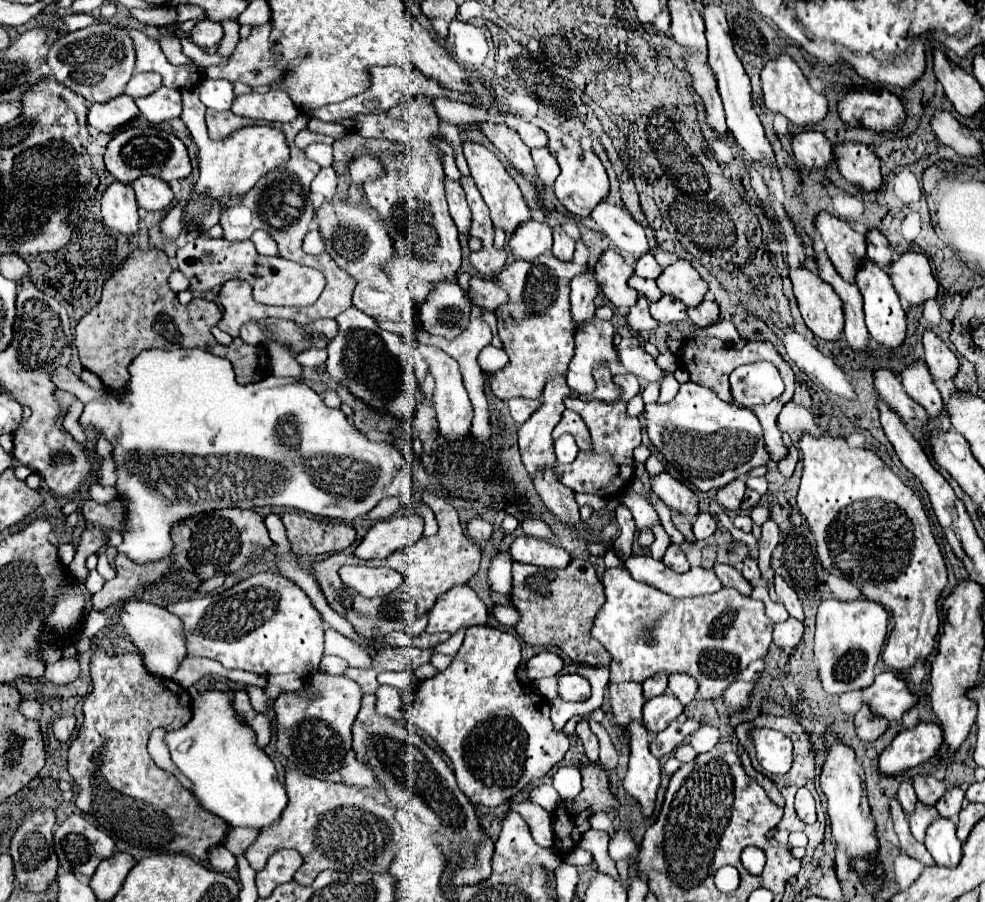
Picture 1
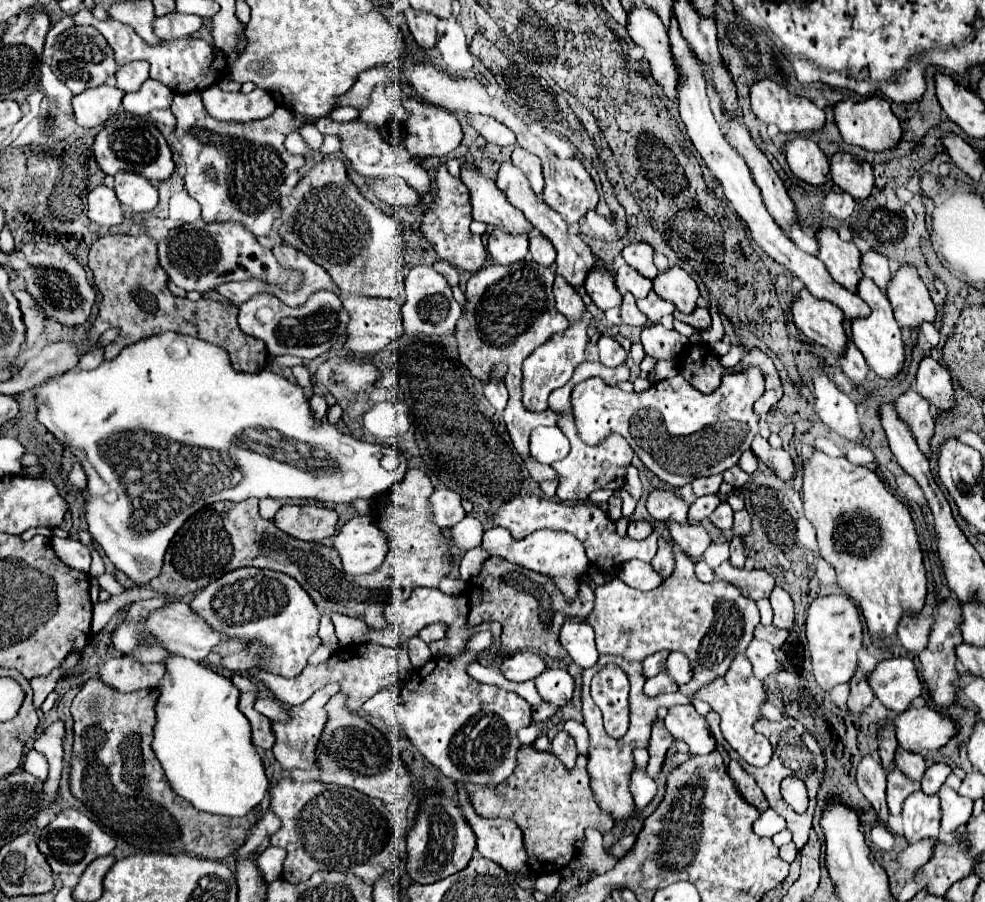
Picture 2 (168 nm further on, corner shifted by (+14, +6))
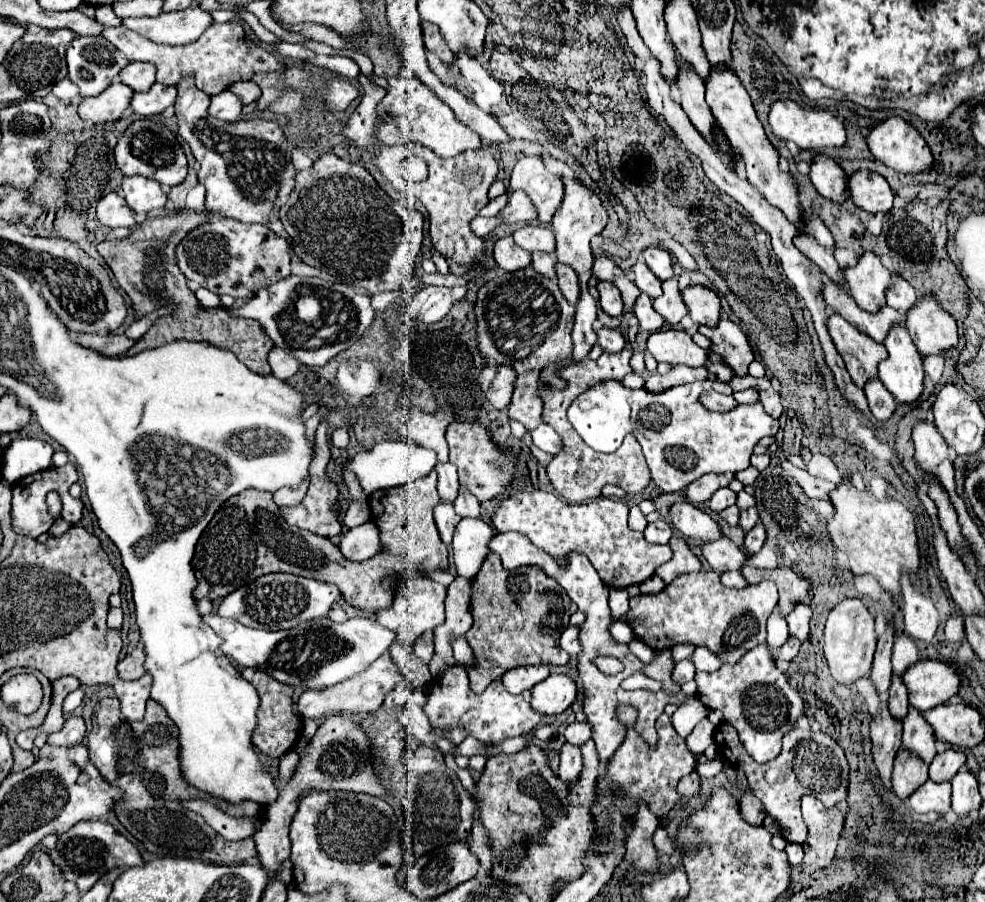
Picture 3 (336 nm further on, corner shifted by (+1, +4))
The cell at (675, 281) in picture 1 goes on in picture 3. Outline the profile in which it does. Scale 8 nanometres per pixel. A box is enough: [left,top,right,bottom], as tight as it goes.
[682,284,720,326]

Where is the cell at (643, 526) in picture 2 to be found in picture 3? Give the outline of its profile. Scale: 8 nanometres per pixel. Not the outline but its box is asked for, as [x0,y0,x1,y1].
[644,520,672,544]

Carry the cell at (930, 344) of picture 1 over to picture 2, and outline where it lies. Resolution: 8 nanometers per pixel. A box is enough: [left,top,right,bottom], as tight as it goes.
[915,356,955,414]

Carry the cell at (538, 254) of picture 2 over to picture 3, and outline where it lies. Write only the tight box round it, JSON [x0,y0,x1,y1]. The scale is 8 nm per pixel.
[532,252,558,278]

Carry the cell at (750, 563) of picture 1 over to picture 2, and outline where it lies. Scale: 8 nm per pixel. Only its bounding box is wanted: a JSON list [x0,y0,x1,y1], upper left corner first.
[729,536,745,568]

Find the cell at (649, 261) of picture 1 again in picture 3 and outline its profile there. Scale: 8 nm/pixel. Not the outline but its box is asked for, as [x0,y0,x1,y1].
[642,248,674,282]

